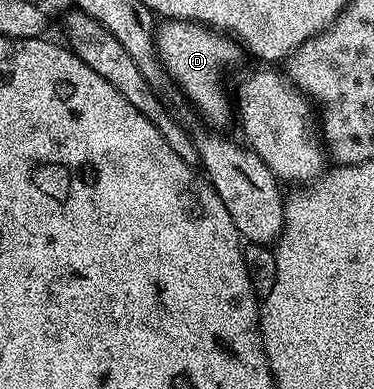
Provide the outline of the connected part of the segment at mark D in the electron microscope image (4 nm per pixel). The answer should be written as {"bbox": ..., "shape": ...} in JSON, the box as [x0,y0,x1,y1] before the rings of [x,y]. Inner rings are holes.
{"bbox":[156,20,244,128],"shape":[[[166,20],[157,27],[156,41],[158,44],[158,59],[162,61],[162,69],[170,76],[171,82],[186,96],[186,101],[193,106],[199,119],[210,128],[226,128],[232,122],[232,98],[226,95],[226,82],[222,73],[229,66],[234,66],[241,60],[244,50],[233,37],[223,36],[219,31],[201,25],[197,22],[180,22]]]}

